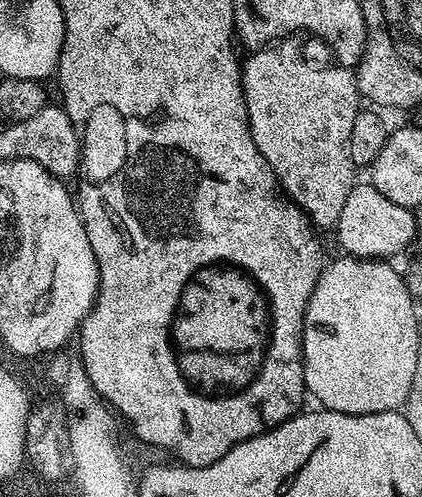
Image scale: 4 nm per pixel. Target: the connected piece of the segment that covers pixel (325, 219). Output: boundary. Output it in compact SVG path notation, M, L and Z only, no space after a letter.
M307 36L298 44L300 51L320 51L322 61L312 61L310 69L316 71L316 77L310 77L306 87L288 87L288 81L282 77L266 77L266 55L251 52L241 62L242 90L246 100L246 110L250 120L250 134L270 169L277 179L281 192L289 200L302 208L302 212L310 218L319 230L333 230L340 219L340 211L344 211L344 203L350 190L356 184L356 166L350 158L350 136L352 123L356 123L356 115L360 112L360 94L355 74L347 66L335 62L330 49L320 38Z

